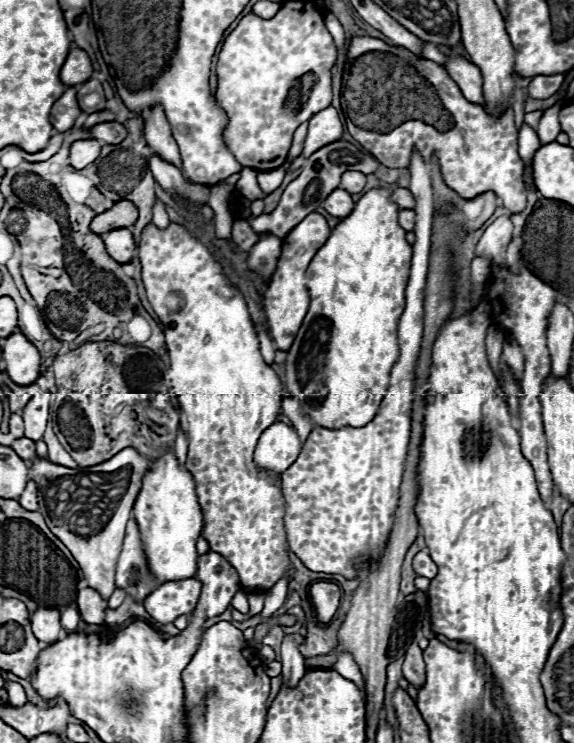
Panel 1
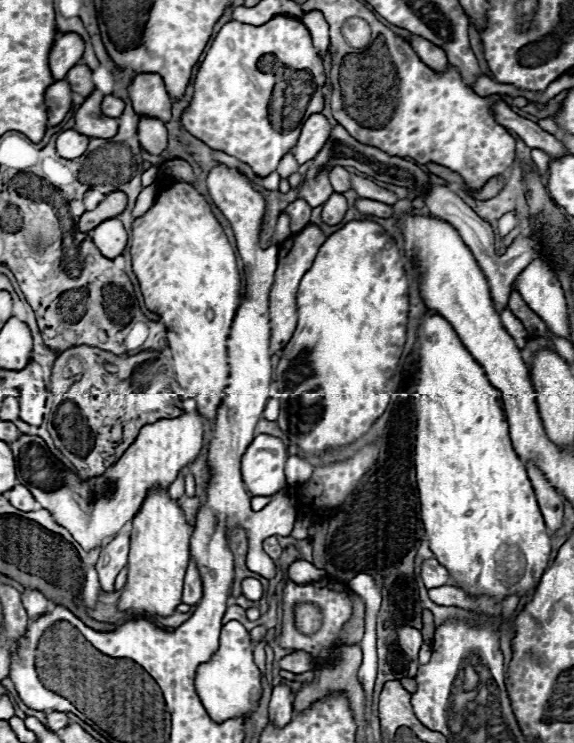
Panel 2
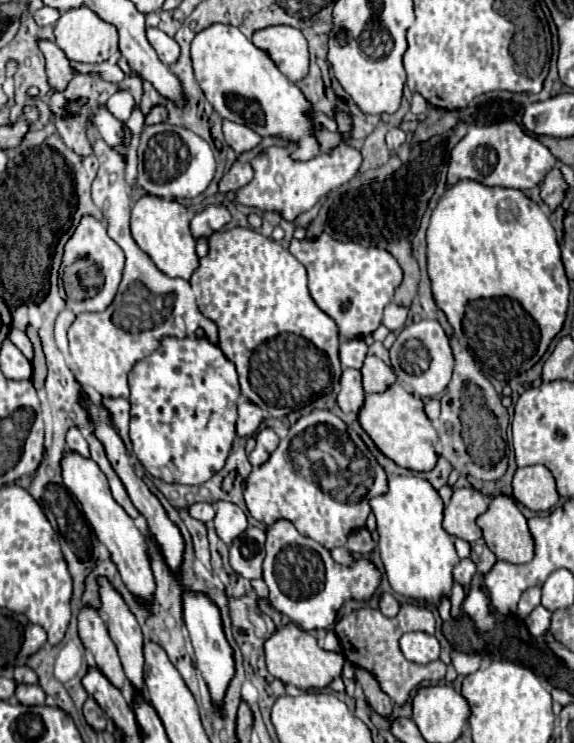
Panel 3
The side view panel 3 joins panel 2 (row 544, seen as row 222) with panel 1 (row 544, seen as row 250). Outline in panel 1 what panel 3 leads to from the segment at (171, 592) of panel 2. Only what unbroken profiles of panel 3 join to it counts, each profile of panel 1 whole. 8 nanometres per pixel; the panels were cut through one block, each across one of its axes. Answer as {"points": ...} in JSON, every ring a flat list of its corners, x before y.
{"points":[[172,450,154,458,152,466,144,472,142,490,134,502,134,518,140,526,148,566,158,582,182,580,196,574,196,540,202,532,202,510,196,496,196,480,178,464]]}

